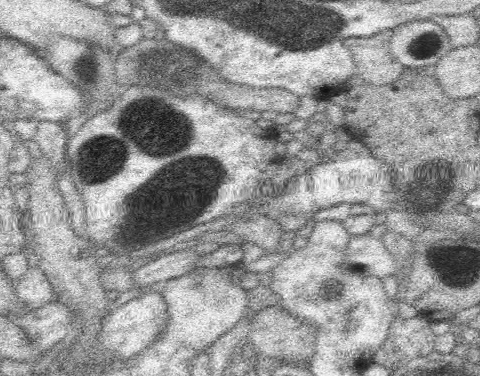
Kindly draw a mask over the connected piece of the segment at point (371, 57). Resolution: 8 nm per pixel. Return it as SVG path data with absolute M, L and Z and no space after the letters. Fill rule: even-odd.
M384 30L374 36L346 38L346 46L354 52L356 74L366 83L385 85L394 82L402 71L392 51L393 30Z

